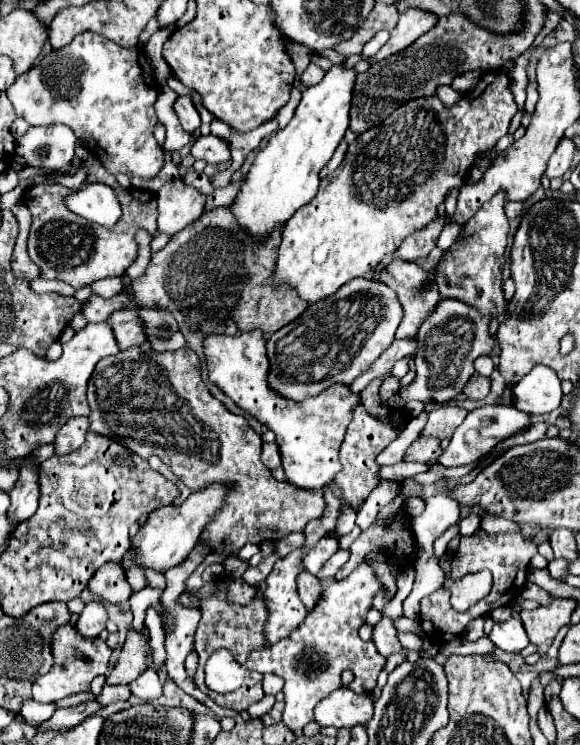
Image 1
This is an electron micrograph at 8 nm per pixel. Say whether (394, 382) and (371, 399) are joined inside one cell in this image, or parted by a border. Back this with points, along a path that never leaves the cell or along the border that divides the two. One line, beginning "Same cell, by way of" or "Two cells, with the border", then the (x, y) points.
Two cells, with the border (386, 400), (383, 400), (381, 398), (380, 387), (382, 386), (384, 379), (387, 379), (388, 377), (390, 377), (390, 375)

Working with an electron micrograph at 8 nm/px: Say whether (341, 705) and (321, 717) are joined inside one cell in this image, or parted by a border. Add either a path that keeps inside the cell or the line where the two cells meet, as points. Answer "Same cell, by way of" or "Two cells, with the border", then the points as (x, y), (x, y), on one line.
Same cell, by way of (331, 709)

